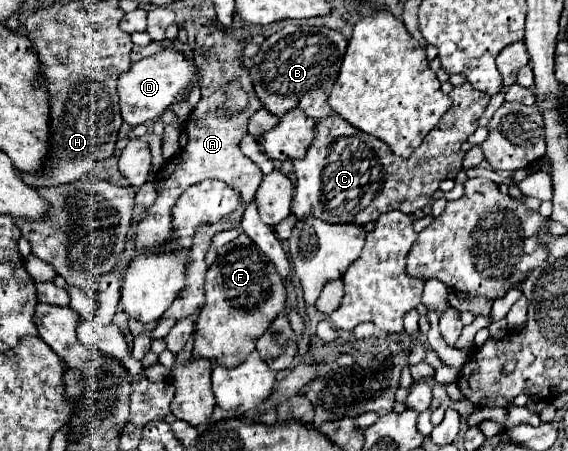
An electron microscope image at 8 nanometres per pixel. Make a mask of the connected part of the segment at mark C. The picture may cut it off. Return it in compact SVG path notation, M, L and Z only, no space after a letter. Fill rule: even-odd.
M469 83L453 87L449 97L453 107L441 117L439 125L427 133L421 147L413 151L409 159L393 155L383 141L351 127L339 115L321 119L315 127L317 137L307 155L293 161L297 181L291 213L297 219L313 215L327 223L365 225L387 211L397 209L411 215L417 209L423 209L431 201L439 183L455 179L463 169L465 153L461 151L461 145L479 127L477 121L491 99L485 91L479 91Z

